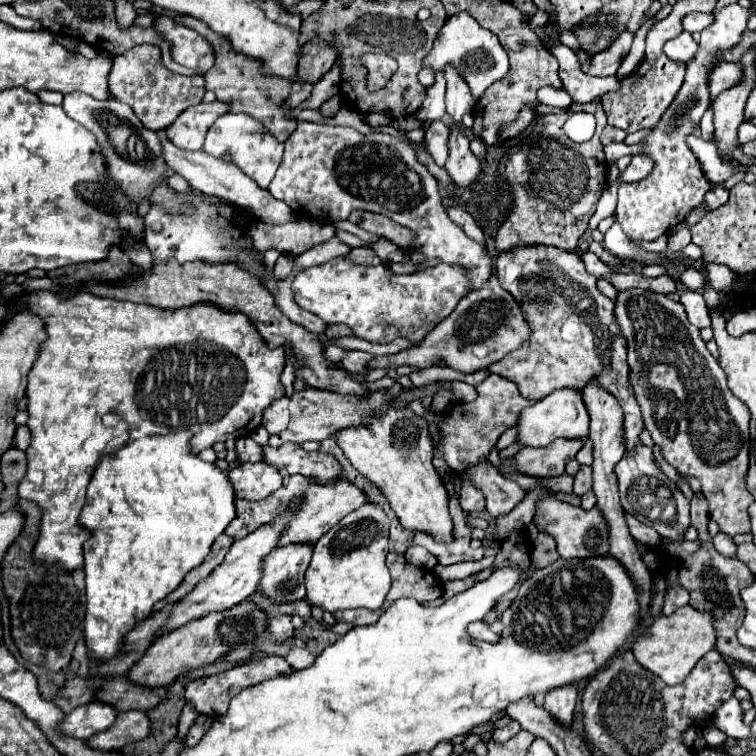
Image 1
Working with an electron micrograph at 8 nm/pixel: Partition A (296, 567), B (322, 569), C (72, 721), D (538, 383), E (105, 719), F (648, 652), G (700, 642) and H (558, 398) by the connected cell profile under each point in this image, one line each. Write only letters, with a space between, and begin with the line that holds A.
A
B
C E
D
F G
H

